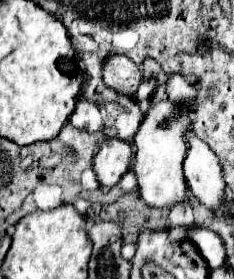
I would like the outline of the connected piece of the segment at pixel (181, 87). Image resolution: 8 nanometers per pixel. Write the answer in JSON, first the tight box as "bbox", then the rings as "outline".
{"bbox":[167,74,197,104],"outline":[[[169,74],[167,76],[167,96],[175,104],[193,104],[197,92],[195,92],[195,86],[191,86],[183,74]]]}

